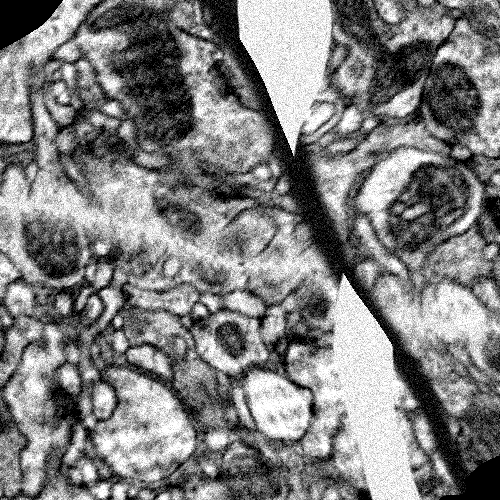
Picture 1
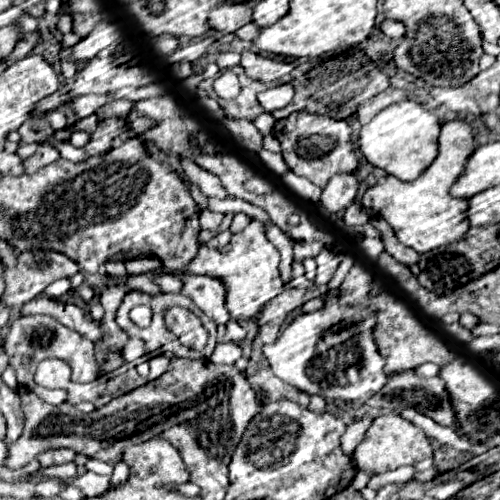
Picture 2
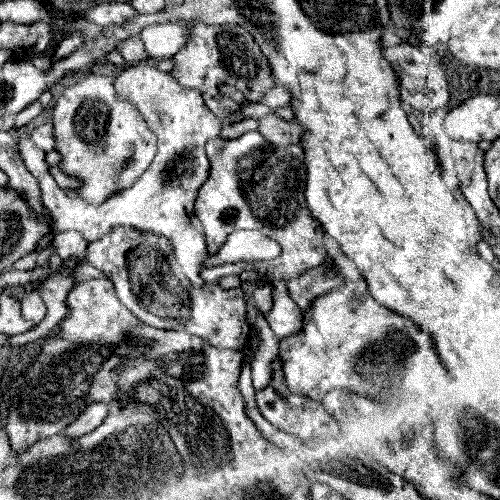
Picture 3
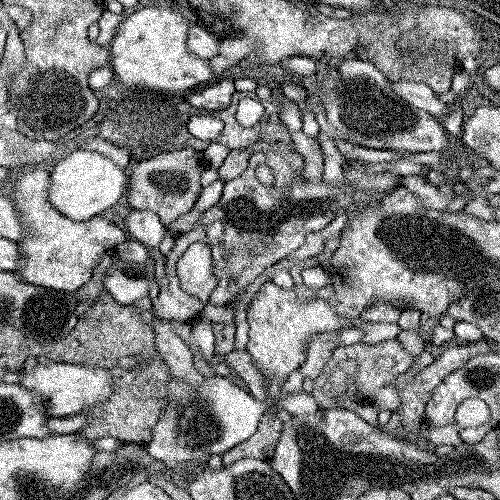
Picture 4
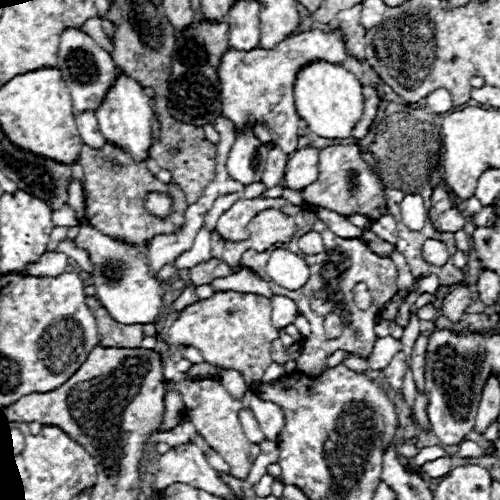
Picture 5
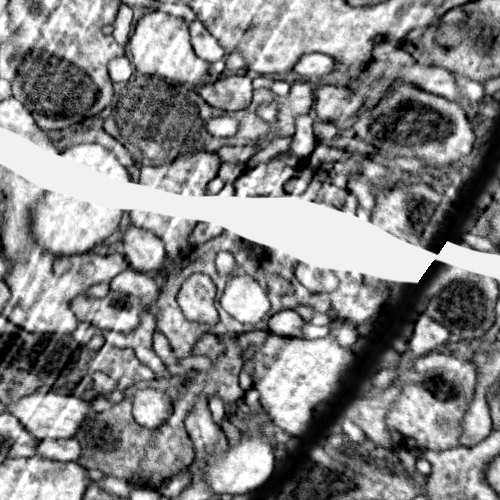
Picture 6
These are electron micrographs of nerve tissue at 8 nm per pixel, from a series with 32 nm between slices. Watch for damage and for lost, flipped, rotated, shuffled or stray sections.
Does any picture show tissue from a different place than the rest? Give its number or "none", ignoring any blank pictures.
3

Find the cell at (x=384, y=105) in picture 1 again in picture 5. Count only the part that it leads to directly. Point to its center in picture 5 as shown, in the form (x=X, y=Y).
(x=87, y=406)

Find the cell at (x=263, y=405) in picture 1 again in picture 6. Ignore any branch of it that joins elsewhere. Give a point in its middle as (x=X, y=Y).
(x=77, y=211)

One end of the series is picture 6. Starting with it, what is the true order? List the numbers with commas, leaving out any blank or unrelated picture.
6, 5, 4, 2, 1

